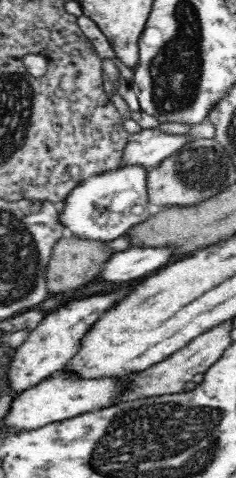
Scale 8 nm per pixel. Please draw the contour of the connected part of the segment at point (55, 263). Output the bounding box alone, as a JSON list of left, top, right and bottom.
[44,235,113,296]

